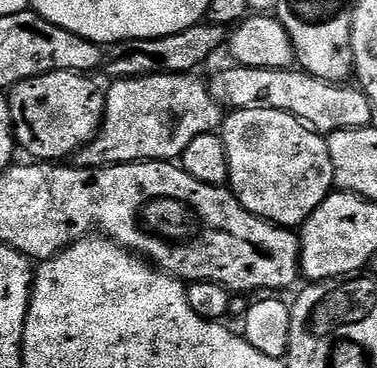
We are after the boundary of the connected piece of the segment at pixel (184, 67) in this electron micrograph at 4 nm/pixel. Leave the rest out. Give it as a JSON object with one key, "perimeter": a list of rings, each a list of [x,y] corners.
{"perimeter":[[[200,24],[185,28],[185,32],[177,32],[173,36],[164,38],[146,38],[145,40],[129,40],[128,42],[118,43],[115,55],[108,57],[105,62],[108,79],[120,80],[122,78],[148,78],[154,74],[189,74],[198,71],[198,66],[203,66],[219,49],[224,49],[228,41],[229,34],[224,27],[213,26],[210,24]]]}

